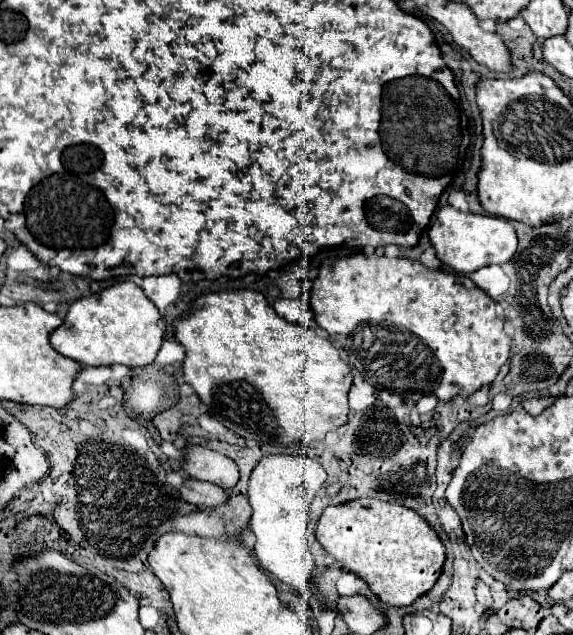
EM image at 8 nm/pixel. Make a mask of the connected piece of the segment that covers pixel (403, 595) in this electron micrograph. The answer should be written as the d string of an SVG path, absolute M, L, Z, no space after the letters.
M368 497L326 507L318 519L316 539L328 555L332 555L338 563L344 563L346 571L352 571L356 577L360 577L382 603L396 607L410 605L414 603L416 597L430 591L436 579L440 577L446 559L444 545L440 543L438 535L428 527L428 523L416 511L396 503L384 503Z

